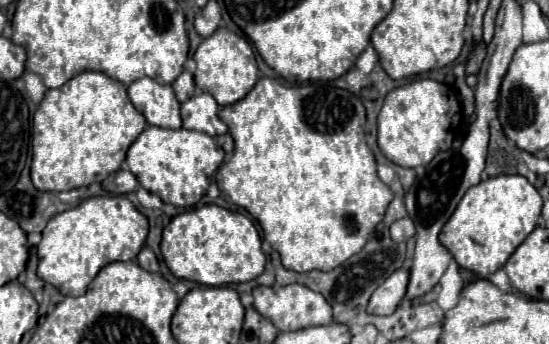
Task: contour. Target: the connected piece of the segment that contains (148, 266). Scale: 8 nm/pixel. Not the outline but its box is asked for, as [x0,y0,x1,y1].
[138,248,158,272]

